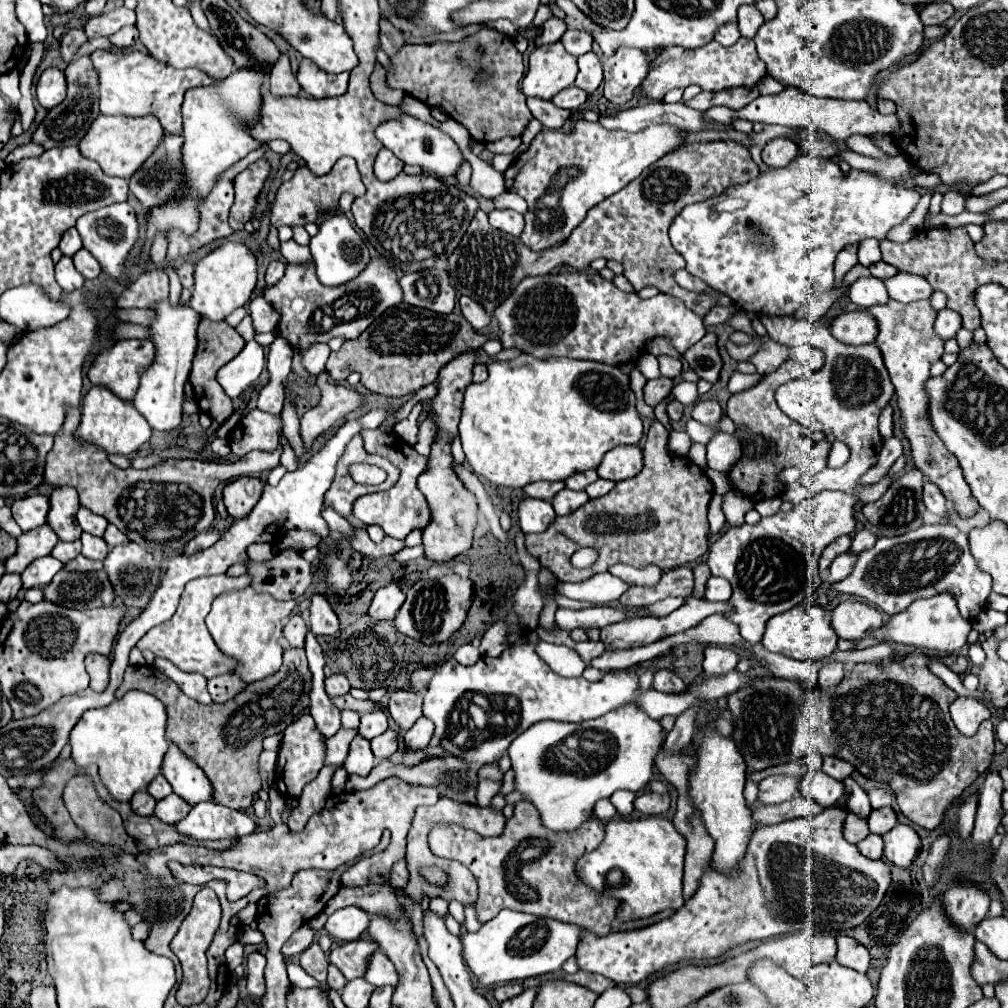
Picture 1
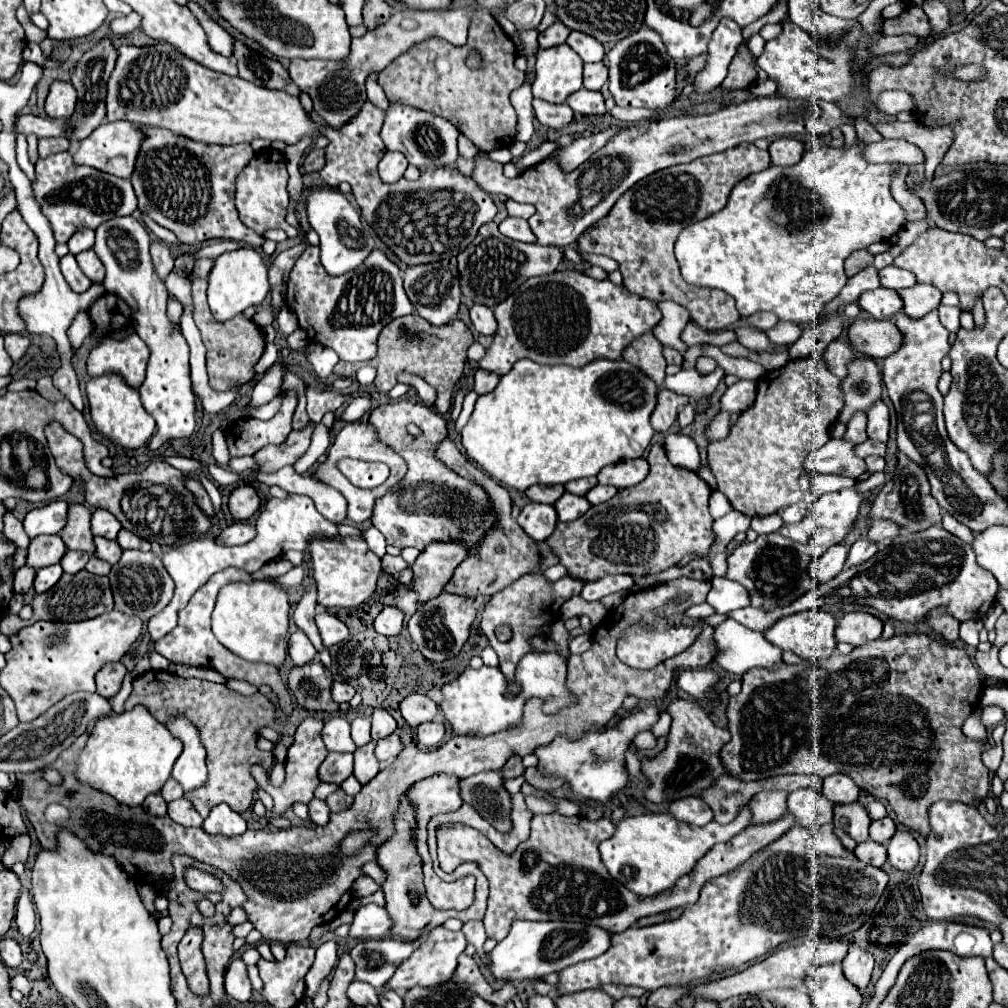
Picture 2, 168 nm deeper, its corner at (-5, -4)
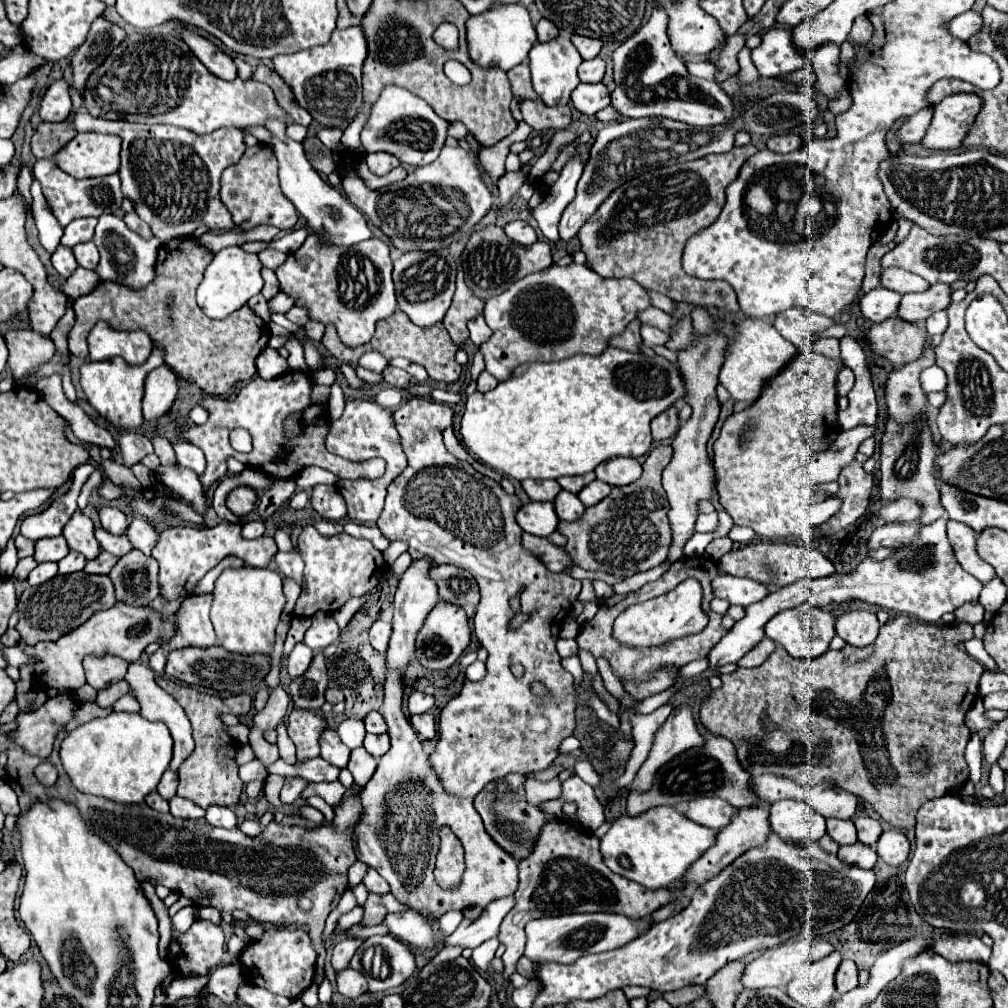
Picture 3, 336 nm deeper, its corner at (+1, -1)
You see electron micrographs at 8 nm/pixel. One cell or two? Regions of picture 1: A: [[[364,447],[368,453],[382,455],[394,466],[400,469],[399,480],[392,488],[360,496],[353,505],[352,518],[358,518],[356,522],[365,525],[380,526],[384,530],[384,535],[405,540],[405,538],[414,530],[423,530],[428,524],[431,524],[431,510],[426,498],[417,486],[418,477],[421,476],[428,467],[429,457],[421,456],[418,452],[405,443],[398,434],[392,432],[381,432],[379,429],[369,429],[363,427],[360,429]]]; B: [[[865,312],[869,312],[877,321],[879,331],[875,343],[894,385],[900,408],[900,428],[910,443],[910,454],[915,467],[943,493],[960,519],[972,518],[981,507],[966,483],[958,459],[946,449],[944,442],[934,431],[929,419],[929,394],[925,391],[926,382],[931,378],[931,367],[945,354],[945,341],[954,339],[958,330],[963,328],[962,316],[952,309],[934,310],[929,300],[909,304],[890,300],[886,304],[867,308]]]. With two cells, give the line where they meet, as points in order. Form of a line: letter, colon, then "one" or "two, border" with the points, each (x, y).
A: one
B: two, border (937, 311), (933, 321), (933, 329), (944, 341)

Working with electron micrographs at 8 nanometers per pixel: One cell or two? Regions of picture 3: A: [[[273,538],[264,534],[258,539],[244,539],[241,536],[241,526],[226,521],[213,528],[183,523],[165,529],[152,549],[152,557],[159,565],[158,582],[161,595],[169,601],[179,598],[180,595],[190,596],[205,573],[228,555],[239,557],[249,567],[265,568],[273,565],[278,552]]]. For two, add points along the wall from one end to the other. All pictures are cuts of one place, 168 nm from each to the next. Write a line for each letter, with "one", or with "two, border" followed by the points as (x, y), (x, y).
A: one

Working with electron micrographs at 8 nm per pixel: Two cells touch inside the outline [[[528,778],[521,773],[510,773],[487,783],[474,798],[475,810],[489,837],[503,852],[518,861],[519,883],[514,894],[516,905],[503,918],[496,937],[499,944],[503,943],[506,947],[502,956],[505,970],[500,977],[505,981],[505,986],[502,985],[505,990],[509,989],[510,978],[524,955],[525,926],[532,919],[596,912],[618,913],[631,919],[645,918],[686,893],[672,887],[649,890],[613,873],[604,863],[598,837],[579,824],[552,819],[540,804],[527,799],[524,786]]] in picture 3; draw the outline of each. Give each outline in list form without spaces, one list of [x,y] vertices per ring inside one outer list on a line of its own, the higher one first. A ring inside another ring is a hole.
[[[510,773],[487,783],[474,798],[475,810],[479,813],[489,837],[503,852],[509,853],[518,862],[530,857],[541,829],[552,821],[540,804],[531,803],[527,799],[524,786],[528,778],[521,773]]]
[[[552,819],[539,834],[530,857],[518,862],[519,883],[515,890],[516,905],[499,927],[496,939],[506,950],[502,956],[505,966],[500,980],[505,981],[503,989],[509,989],[510,978],[516,972],[516,965],[524,955],[526,944],[525,926],[532,919],[555,917],[573,913],[618,913],[631,919],[652,916],[660,907],[678,900],[686,891],[675,888],[649,890],[622,875],[613,873],[605,865],[600,853],[600,839],[592,832],[573,824]]]

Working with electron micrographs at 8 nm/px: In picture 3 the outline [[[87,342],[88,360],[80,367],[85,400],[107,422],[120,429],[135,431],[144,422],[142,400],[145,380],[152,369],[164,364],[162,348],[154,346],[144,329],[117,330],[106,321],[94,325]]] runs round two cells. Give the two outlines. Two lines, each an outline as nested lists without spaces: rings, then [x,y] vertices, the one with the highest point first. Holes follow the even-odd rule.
[[[106,321],[97,322],[89,336],[88,360],[122,357],[129,365],[141,365],[154,351],[154,343],[144,329],[117,330]]]
[[[155,347],[151,356],[141,365],[129,365],[122,357],[111,357],[101,361],[87,360],[81,365],[80,383],[83,387],[85,400],[91,404],[95,410],[107,422],[124,430],[136,430],[144,422],[142,413],[142,400],[144,397],[145,380],[152,369],[164,364],[161,347]]]

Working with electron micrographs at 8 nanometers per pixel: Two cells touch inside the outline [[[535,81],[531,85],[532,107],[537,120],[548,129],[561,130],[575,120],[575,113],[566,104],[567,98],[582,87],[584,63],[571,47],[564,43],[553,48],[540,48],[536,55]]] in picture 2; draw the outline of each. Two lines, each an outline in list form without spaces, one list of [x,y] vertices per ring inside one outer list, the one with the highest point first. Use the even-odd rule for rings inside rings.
[[[566,43],[540,48],[536,56],[533,97],[555,104],[566,103],[568,96],[582,87],[583,60]]]
[[[534,98],[532,107],[537,120],[548,129],[561,130],[575,120],[575,113],[566,103],[555,104]]]

